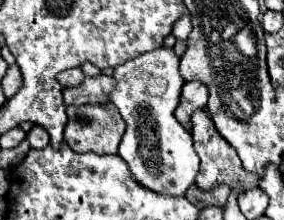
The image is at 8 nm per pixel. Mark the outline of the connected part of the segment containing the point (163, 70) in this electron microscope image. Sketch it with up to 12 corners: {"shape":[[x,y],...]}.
{"shape":[[174,48],[114,68],[118,154],[142,186],[180,196],[200,164],[174,118]]}

